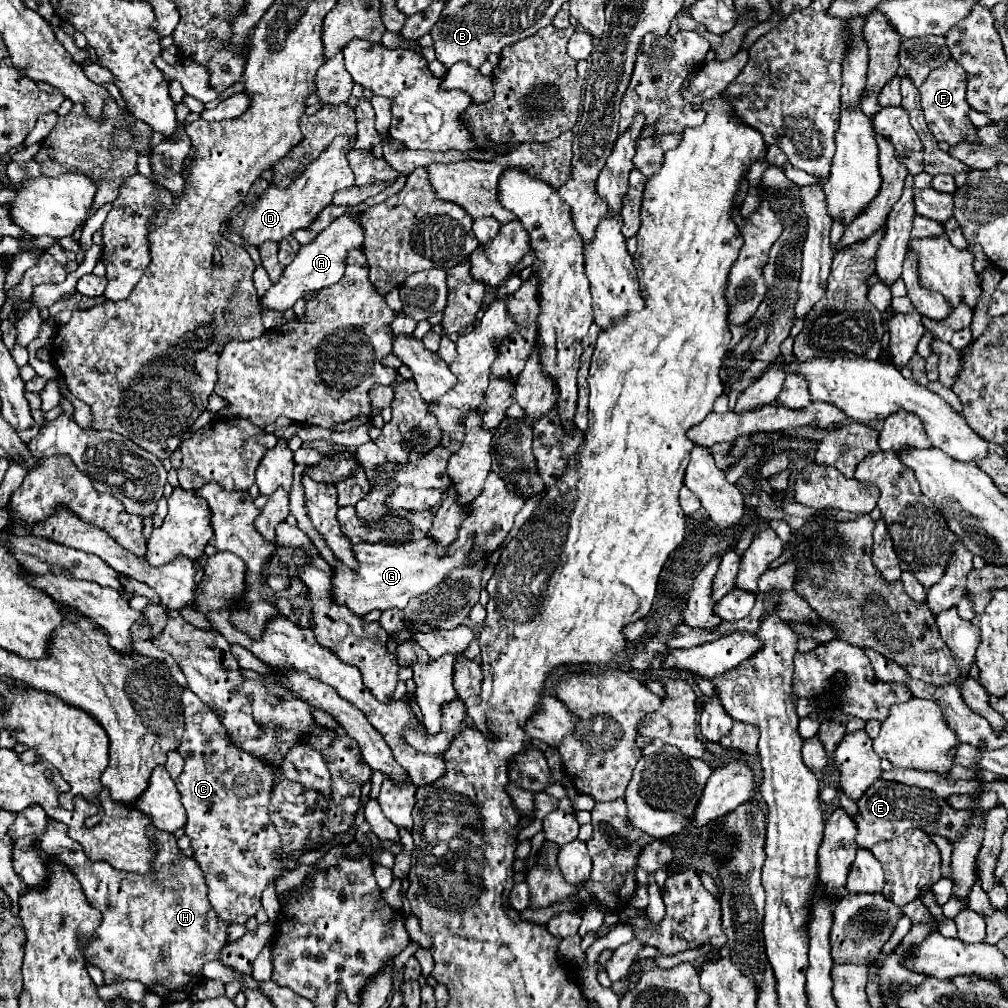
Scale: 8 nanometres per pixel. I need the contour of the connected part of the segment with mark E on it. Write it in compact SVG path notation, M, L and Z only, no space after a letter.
M874 781L870 789L858 799L858 815L854 817L858 835L856 843L862 849L872 849L880 841L888 841L892 837L902 835L906 829L922 829L924 833L936 833L954 841L960 831L966 829L966 821L970 811L956 811L946 805L942 797L936 797L928 789L908 787L894 781Z

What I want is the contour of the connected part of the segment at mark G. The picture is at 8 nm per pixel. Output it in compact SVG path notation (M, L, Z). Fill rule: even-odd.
M420 539L416 543L402 543L402 545L384 545L384 543L368 543L362 541L352 545L352 553L358 561L356 569L346 567L342 561L336 563L334 577L332 577L332 599L338 605L346 605L354 615L362 617L372 609L404 609L408 601L416 595L426 593L434 585L442 583L450 569L462 567L466 563L466 543L462 553L448 551L448 547L434 545L434 541Z

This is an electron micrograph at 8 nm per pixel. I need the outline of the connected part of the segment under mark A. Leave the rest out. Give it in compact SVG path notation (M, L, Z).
M344 213L342 217L338 217L330 227L320 231L312 243L300 247L296 259L284 269L278 283L274 283L268 289L268 293L264 293L264 297L260 297L260 309L272 309L272 311L282 313L286 309L292 309L294 303L298 299L306 297L308 293L314 293L314 291L320 291L324 287L338 283L346 269L344 267L346 253L350 249L362 247L362 237L364 237L364 229L360 225L360 215Z

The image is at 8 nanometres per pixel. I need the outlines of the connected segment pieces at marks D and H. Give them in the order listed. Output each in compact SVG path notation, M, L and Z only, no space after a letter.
M334 137L334 141L320 153L320 157L318 157L316 161L312 161L310 165L306 165L304 171L302 171L300 175L296 175L294 181L292 181L286 189L280 189L280 187L276 187L276 185L272 183L252 205L246 206L236 216L236 222L235 218L234 223L233 219L230 220L229 230L240 233L248 245L256 245L256 247L258 247L258 245L262 245L264 241L276 241L276 243L280 243L284 237L292 235L292 231L310 227L310 223L318 217L318 213L320 213L326 205L332 203L332 195L334 195L336 191L348 189L348 187L354 185L354 173L352 173L352 169L350 169L350 165L348 165L348 159L346 159L346 155L348 155L350 149L352 149L352 137Z
M32 805L30 809L24 809L22 813L18 813L14 823L8 827L8 837L14 837L14 839L32 837L38 849L50 853L58 863L66 865L74 873L74 877L80 881L80 887L88 903L102 913L102 923L94 931L86 947L82 949L82 955L86 957L88 963L102 969L104 983L114 985L122 979L140 981L142 985L146 985L146 989L156 993L164 1005L170 1005L176 1001L186 1001L190 995L190 987L202 981L204 963L220 957L220 949L228 943L228 923L222 921L214 913L208 900L206 881L198 863L192 857L182 857L182 852L178 855L180 849L177 847L174 835L150 827L147 830L147 836L158 849L155 859L156 867L152 869L152 873L140 875L140 873L126 873L126 871L110 869L110 865L106 863L88 861L88 857L82 853L82 847L76 841L70 841L70 837L66 837L66 825L50 821L44 809L38 809L38 805Z

